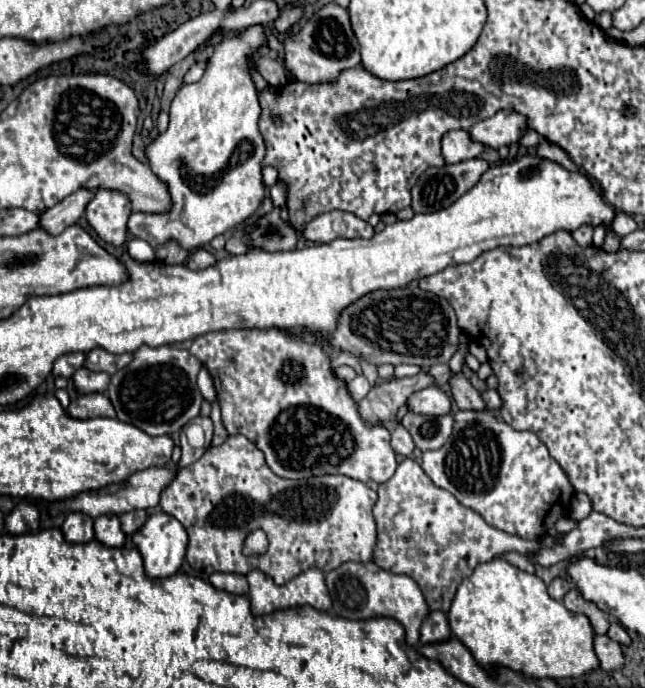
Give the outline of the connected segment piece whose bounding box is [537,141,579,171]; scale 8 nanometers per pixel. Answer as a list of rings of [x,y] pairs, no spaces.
[[[543,141],[543,143],[537,147],[537,157],[555,161],[555,163],[563,165],[567,171],[577,171],[577,169],[579,169],[579,167],[567,157],[567,153],[565,153],[561,147],[557,147],[557,145],[549,143],[549,141]]]

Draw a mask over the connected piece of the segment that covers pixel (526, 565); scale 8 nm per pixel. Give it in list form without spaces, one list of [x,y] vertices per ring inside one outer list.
[[[503,553],[503,555],[499,555],[499,559],[505,559],[507,563],[515,565],[515,567],[519,567],[519,569],[527,571],[527,573],[535,573],[533,563],[531,563],[525,555],[521,555],[521,553]]]

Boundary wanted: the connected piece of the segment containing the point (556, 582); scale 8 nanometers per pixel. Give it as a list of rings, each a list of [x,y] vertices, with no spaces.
[[[557,577],[557,579],[553,579],[553,581],[549,583],[549,595],[551,595],[555,601],[561,601],[569,589],[571,589],[571,583],[569,583],[567,579],[561,579],[561,577]]]

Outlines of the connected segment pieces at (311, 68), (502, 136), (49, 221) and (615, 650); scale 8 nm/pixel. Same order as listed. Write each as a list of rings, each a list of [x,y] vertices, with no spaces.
[[[337,3],[325,5],[315,13],[297,35],[285,39],[285,67],[303,83],[335,83],[343,69],[361,65],[361,53],[357,37],[349,23],[347,9]]]
[[[499,111],[489,119],[479,121],[469,129],[473,141],[483,143],[485,147],[499,149],[503,145],[511,145],[519,141],[521,133],[527,129],[525,117],[515,111]]]
[[[79,189],[71,193],[71,197],[65,197],[59,205],[47,209],[41,215],[41,227],[51,235],[59,235],[65,227],[75,225],[83,217],[87,209],[87,201],[91,201],[95,193],[97,189]]]
[[[595,635],[595,653],[605,671],[619,671],[625,665],[625,655],[619,643],[611,641],[607,635]]]

